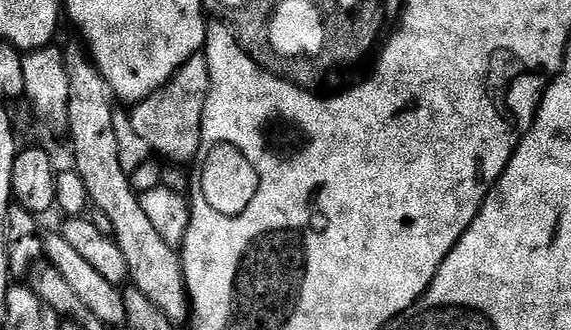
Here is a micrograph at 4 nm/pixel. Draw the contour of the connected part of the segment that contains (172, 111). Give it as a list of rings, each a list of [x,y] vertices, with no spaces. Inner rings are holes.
[[[203,53],[190,57],[186,65],[182,65],[176,76],[164,87],[159,87],[150,97],[135,104],[132,111],[132,131],[144,143],[149,143],[160,155],[173,159],[173,164],[184,165],[187,161],[195,160],[200,151],[202,141],[202,113],[206,109],[206,97],[210,93],[210,65]]]

